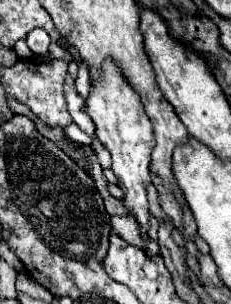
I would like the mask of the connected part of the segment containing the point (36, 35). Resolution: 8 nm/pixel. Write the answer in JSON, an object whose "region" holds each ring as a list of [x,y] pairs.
{"region":[[[35,28],[27,35],[26,43],[35,56],[43,56],[49,48],[49,34],[41,28]]]}

